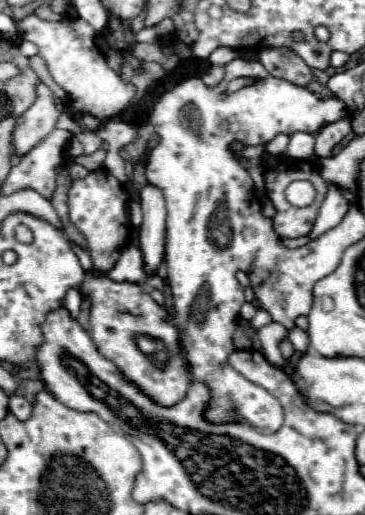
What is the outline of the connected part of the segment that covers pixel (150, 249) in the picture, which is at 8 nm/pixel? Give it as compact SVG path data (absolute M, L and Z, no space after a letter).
M148 183L140 191L140 205L144 211L144 221L140 227L140 249L144 253L146 271L156 271L164 257L166 237L166 205L162 191Z

